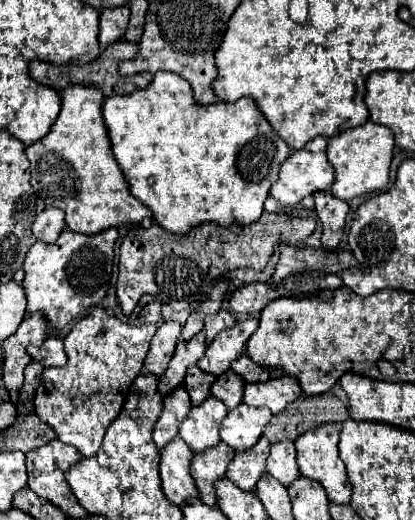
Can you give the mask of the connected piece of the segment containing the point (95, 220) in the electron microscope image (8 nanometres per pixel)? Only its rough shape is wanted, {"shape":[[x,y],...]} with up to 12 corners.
{"shape":[[73,85],[25,149],[35,193],[77,233],[151,219],[103,123]]}

